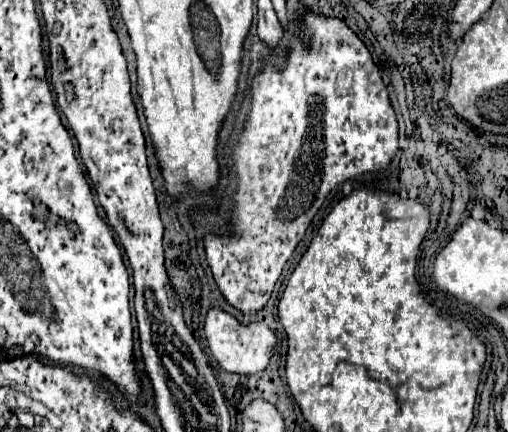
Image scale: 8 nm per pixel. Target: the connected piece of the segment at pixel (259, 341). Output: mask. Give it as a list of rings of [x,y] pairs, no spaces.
[[[210,309],[206,313],[206,325],[204,325],[204,335],[208,341],[208,347],[212,355],[216,357],[218,365],[228,371],[228,373],[238,373],[238,375],[254,375],[262,369],[266,369],[272,349],[276,345],[274,333],[264,325],[264,323],[240,323],[234,315],[222,311],[222,309]]]

